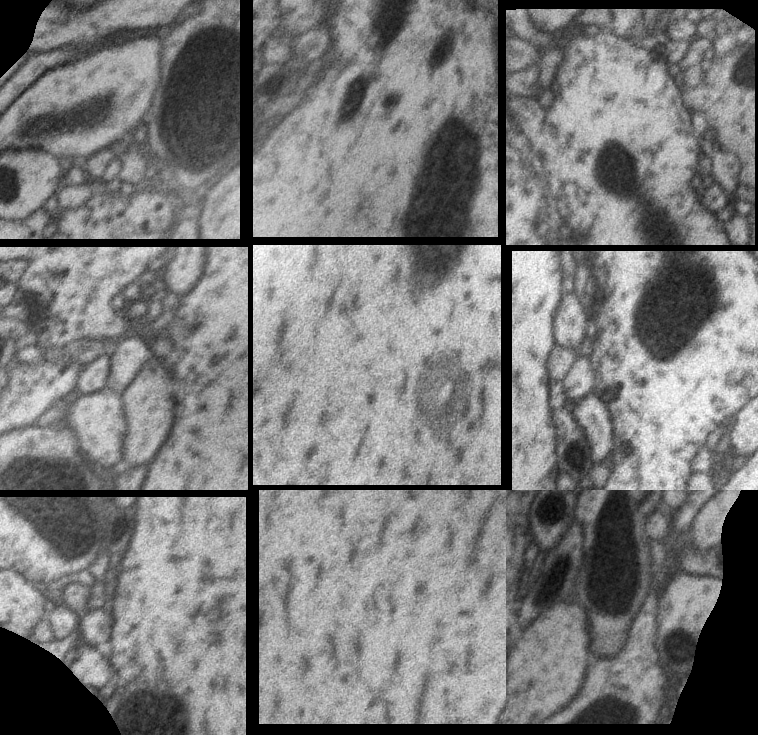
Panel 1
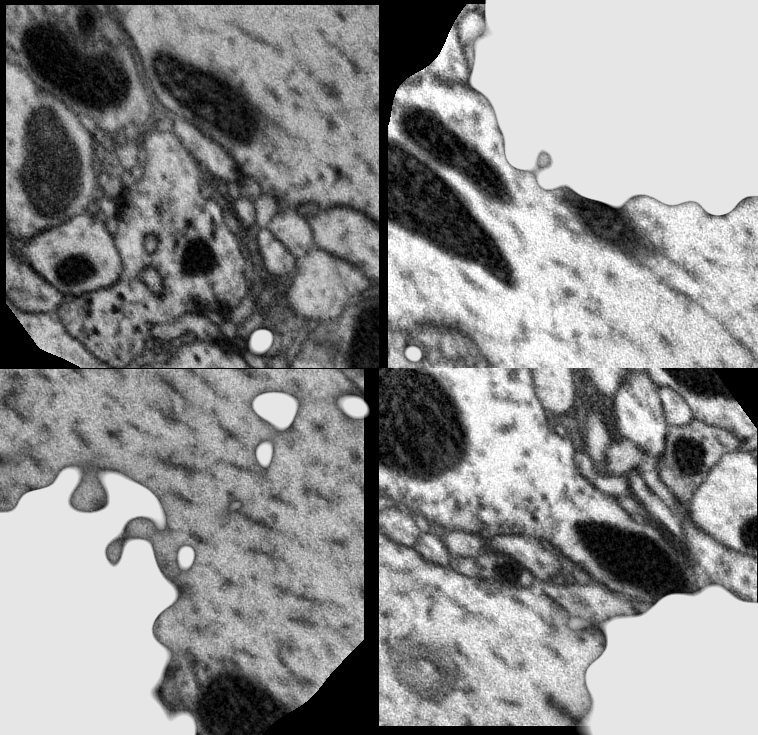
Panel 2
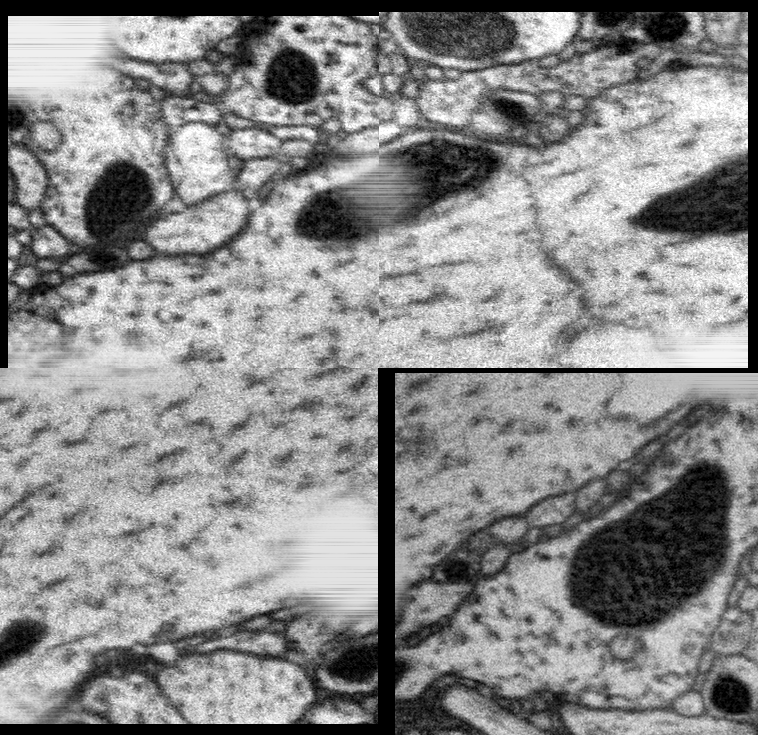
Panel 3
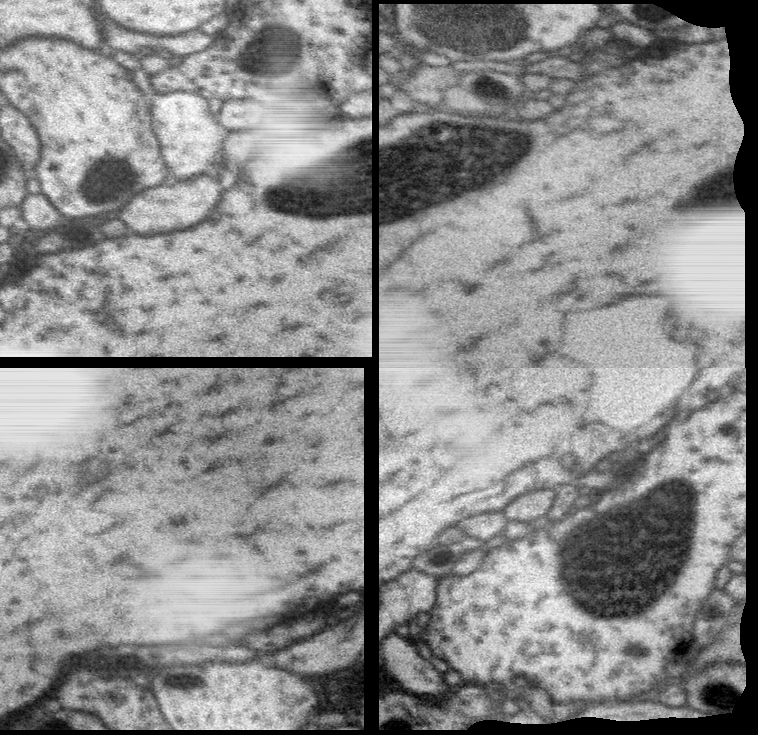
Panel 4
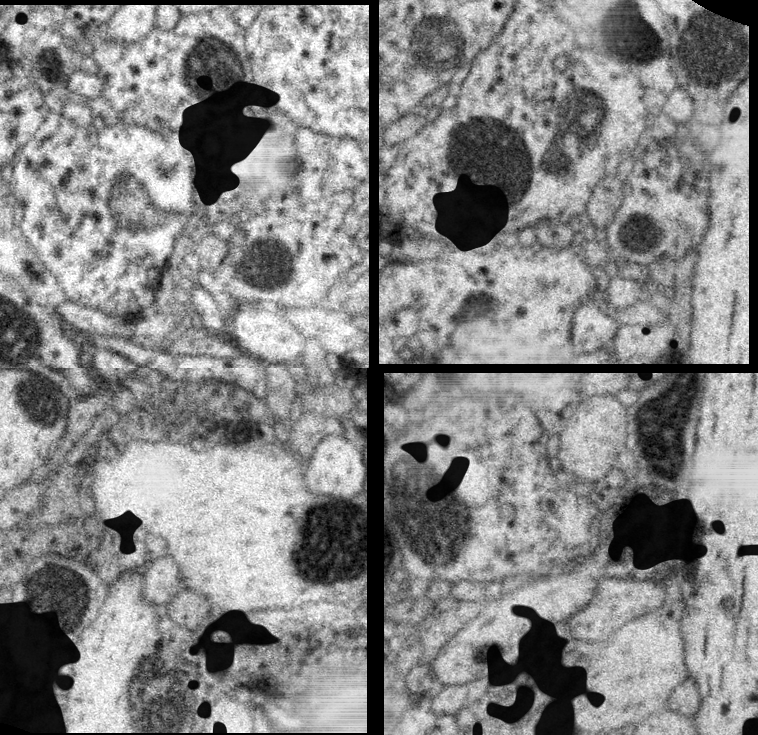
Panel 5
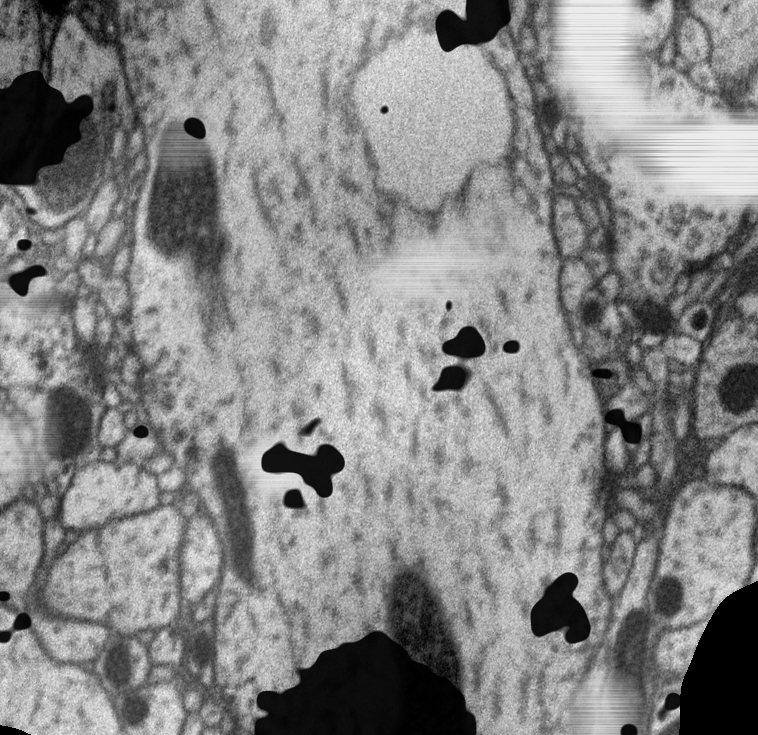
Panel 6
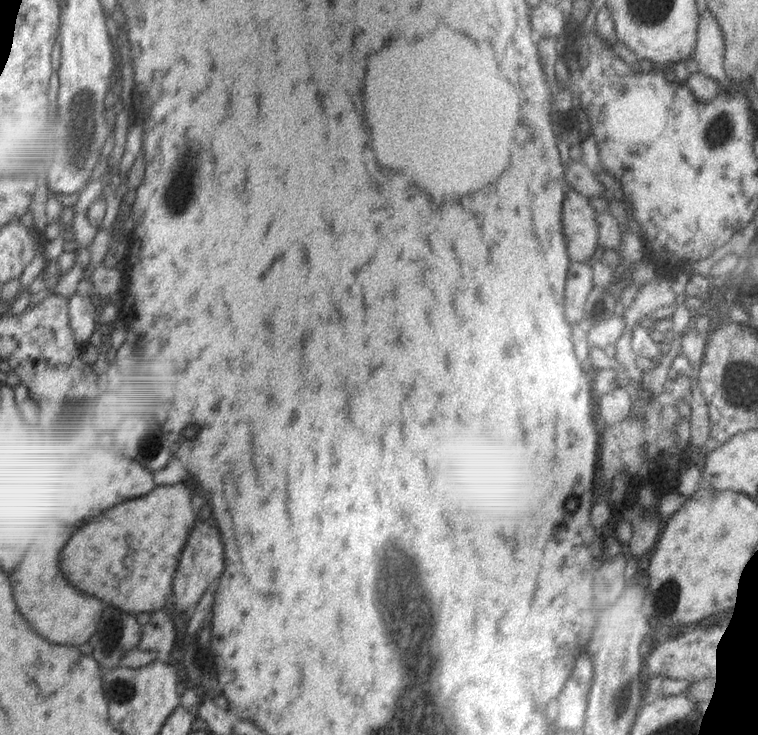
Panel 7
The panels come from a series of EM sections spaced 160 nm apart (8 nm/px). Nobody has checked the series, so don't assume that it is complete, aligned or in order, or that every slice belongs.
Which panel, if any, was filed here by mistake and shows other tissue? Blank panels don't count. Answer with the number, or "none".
5

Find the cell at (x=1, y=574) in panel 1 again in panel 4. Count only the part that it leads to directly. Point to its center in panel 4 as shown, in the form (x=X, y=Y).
(x=15, y=129)

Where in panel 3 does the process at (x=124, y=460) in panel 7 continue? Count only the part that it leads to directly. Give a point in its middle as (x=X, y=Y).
(x=198, y=156)

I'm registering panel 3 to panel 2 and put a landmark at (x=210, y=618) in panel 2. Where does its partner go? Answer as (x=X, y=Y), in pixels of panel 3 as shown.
(x=44, y=392)

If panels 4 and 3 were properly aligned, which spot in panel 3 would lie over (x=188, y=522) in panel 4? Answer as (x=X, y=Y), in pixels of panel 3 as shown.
(x=203, y=517)

